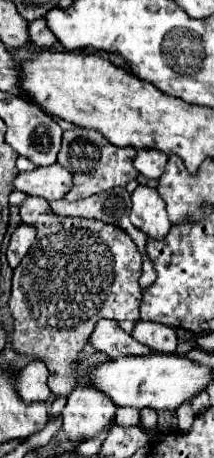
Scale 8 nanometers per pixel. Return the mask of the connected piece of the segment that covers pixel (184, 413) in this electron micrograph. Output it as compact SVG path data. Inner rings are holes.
M181 405L177 409L177 419L179 419L179 431L191 431L191 423L195 421L195 411L191 409L191 405Z

